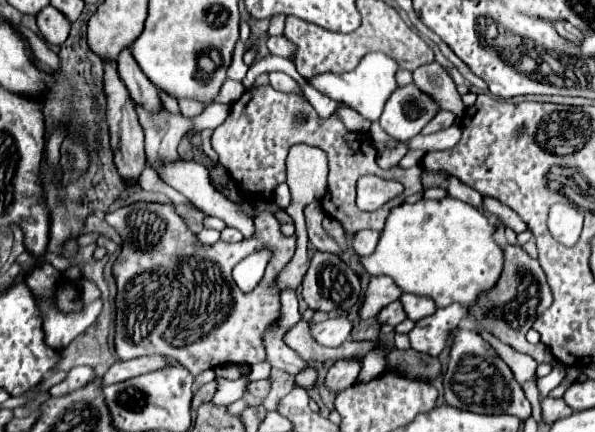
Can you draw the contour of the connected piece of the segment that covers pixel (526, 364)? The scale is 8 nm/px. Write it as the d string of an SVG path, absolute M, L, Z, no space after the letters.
M482 331L482 333L478 333L480 337L484 337L494 349L496 349L496 353L498 353L498 357L512 369L512 373L514 373L514 377L516 377L516 381L522 385L524 381L536 381L536 361L530 357L530 355L524 355L524 353L518 353L518 351L514 351L510 345L506 345L506 343L502 343L498 337L494 337L492 333L486 333L486 331Z

